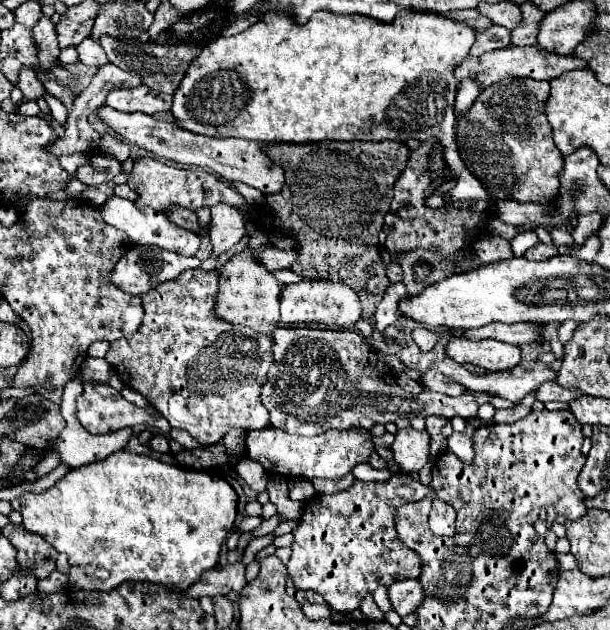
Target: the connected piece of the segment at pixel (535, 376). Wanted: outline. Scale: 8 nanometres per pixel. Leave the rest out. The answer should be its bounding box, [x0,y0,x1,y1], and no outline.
[431,356,557,402]

